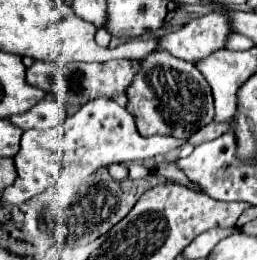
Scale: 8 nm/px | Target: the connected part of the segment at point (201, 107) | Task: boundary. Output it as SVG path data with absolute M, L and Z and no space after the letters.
M154 51L140 59L140 69L128 85L126 97L126 109L134 117L138 133L144 137L176 135L186 139L214 119L214 99L204 75L196 65L176 59L168 51Z

